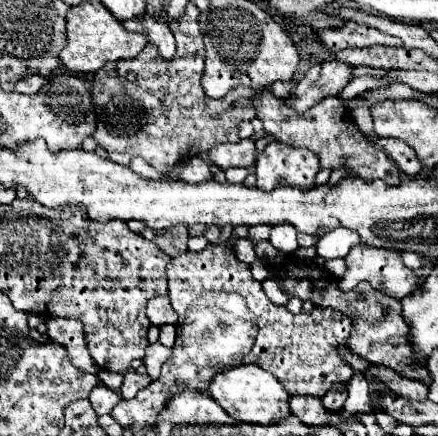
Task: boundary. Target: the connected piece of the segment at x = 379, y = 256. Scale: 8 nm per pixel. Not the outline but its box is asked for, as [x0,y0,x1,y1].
[338,244,420,300]

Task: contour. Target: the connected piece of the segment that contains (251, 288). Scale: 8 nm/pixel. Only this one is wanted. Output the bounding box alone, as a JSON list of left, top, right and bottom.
[168,244,354,398]

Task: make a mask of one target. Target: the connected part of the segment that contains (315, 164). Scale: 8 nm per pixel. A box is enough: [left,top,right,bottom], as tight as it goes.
[256,142,320,190]

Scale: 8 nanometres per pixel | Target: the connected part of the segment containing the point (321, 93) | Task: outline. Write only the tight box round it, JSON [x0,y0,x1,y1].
[288,60,352,112]

